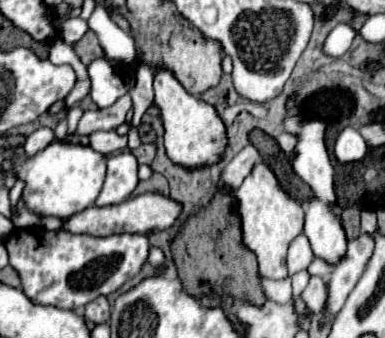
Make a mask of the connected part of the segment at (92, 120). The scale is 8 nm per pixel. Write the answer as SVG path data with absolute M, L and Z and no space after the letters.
M125 94L123 98L119 98L113 106L103 108L103 110L87 110L83 114L83 118L79 120L79 126L75 130L75 136L85 136L97 130L115 130L119 124L125 122L125 114L131 110L131 96Z

